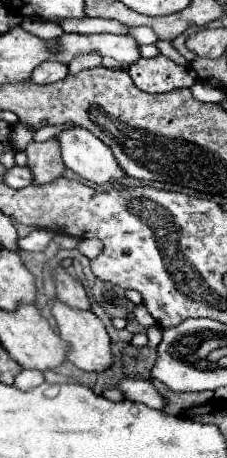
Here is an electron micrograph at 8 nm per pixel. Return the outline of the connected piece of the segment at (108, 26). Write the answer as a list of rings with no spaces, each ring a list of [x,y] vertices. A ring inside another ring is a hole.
[[[80,19],[58,23],[66,33],[126,33],[126,27],[110,19]]]

